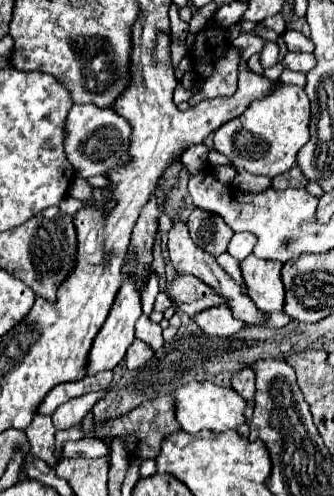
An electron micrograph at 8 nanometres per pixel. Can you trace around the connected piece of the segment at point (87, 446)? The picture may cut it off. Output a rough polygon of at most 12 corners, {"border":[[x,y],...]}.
{"border":[[101,438],[67,442],[63,458],[107,458],[109,442]]}

